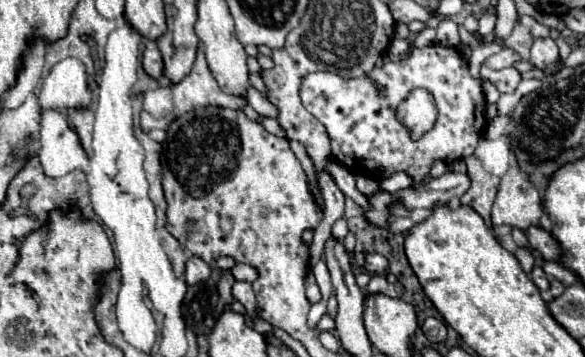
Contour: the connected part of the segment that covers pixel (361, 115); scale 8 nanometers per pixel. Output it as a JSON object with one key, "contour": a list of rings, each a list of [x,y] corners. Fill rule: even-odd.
{"contour":[[[442,44],[414,48],[410,58],[388,60],[382,68],[374,68],[370,74],[362,78],[342,78],[340,74],[330,72],[308,74],[302,80],[300,96],[306,110],[326,126],[332,142],[332,158],[344,164],[352,174],[364,174],[374,178],[386,178],[402,170],[408,172],[414,178],[414,182],[420,182],[428,174],[430,164],[434,160],[444,160],[450,164],[454,160],[472,156],[486,124],[486,98],[482,94],[482,80],[476,80],[468,74],[468,62],[462,58],[462,52],[458,48],[448,48]],[[416,88],[430,90],[434,106],[438,110],[436,124],[418,140],[410,138],[410,130],[406,130],[406,126],[402,126],[402,122],[398,122],[396,118],[396,108],[406,100],[406,94],[410,94],[410,90]]]}

